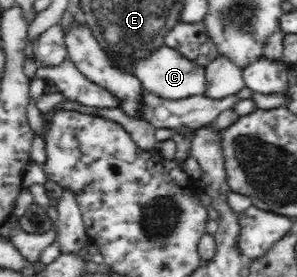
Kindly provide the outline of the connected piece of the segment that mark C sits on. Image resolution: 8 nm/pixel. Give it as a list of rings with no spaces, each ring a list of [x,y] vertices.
[[[163,45],[151,55],[150,59],[143,59],[135,67],[136,78],[142,83],[142,87],[149,93],[165,100],[181,100],[193,95],[201,95],[206,88],[206,71],[204,66],[197,64],[195,60],[187,59],[174,48]]]

